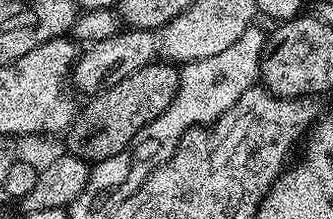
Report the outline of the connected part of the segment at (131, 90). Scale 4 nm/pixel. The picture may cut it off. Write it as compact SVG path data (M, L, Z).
M151 63L138 71L120 79L112 87L95 93L89 98L86 106L81 106L72 128L65 134L65 148L74 157L91 163L104 159L112 159L112 155L120 155L132 139L136 139L136 131L140 131L156 115L164 115L172 103L178 90L179 66L174 63Z

